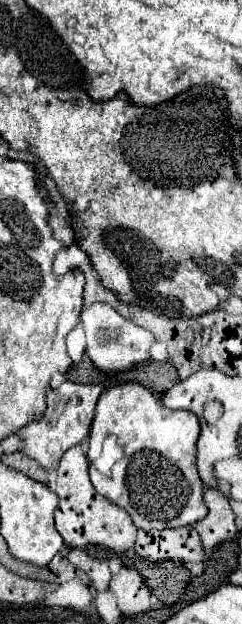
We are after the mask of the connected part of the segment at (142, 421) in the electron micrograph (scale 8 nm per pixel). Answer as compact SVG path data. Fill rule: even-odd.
M119 384L119 386L111 386L111 388L107 388L101 396L99 396L99 400L97 400L97 406L95 406L95 418L93 418L93 424L91 424L91 440L89 440L89 452L87 452L87 460L89 460L89 476L91 476L91 484L95 486L95 490L101 494L101 496L105 496L107 500L111 500L115 506L119 506L119 508L123 508L123 510L127 510L129 512L129 516L133 518L133 522L135 522L135 526L137 528L143 528L143 530L165 530L165 528L179 528L179 526L191 526L191 524L195 524L195 522L199 522L199 520L203 520L205 516L207 516L207 506L203 504L203 482L201 482L201 478L199 478L199 474L197 474L197 468L195 468L195 442L197 442L197 438L199 438L199 420L197 420L197 416L195 414L191 414L191 412L185 412L185 410L167 410L157 398L155 398L155 394L151 392L151 390L147 390L145 386L139 386L139 384ZM109 434L113 434L113 436L117 436L117 444L123 448L123 452L125 452L125 456L119 460L119 462L115 462L113 464L113 468L111 468L111 474L101 474L95 466L93 466L93 460L95 458L99 458L99 454L101 454L101 444L103 444L103 440L109 436Z

